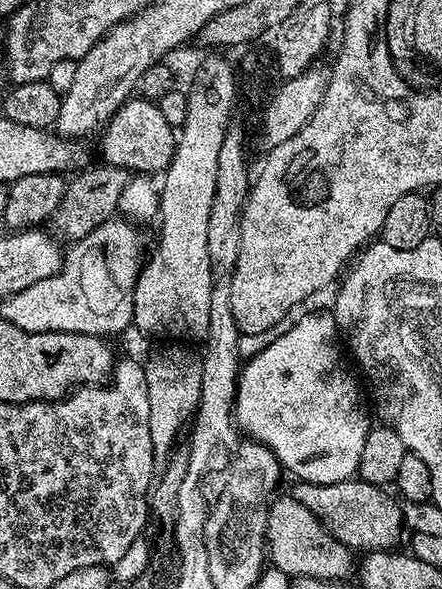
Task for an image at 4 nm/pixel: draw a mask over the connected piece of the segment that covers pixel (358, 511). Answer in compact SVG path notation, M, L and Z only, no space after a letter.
M360 478L317 485L312 482L295 484L291 495L311 510L331 535L352 550L373 551L392 549L404 531L403 510L400 501L384 487L371 485Z

